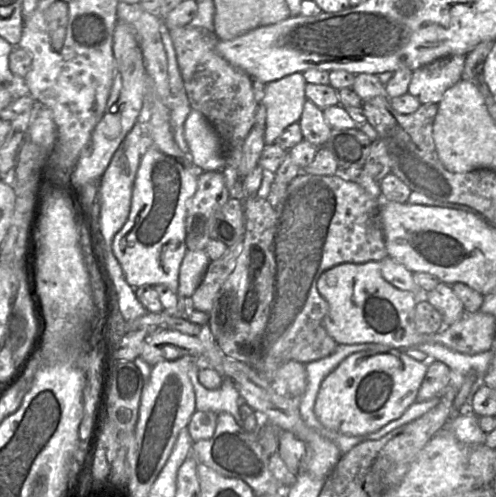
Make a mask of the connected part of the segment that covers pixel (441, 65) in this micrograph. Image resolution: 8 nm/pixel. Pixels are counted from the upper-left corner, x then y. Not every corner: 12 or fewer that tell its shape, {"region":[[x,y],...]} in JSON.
{"region":[[465,55],[413,71],[408,93],[439,104],[461,78]]}

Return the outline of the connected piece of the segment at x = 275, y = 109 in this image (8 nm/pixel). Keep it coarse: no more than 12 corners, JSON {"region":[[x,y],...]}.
{"region":[[302,73],[266,85],[266,145],[299,122],[307,100]]}

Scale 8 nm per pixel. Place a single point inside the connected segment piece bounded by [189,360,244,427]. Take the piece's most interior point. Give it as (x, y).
(227, 398)

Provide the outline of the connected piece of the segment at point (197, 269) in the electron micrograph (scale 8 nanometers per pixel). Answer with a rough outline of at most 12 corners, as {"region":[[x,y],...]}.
{"region":[[205,250],[187,251],[178,296],[191,299],[211,260]]}

